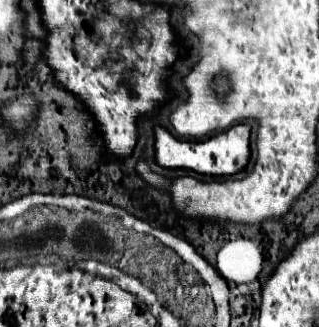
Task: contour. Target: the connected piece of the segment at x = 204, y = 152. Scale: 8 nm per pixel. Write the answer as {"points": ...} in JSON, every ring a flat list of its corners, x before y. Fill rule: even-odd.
{"points":[[235,125,227,129,223,135,215,135,207,141,177,139,165,129,157,129,155,133,157,133,157,143,155,143,157,163,161,167,173,167,173,169,185,167,203,175,233,175,241,171,249,161,249,127,247,125]]}

